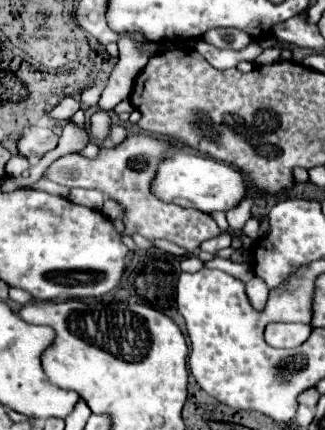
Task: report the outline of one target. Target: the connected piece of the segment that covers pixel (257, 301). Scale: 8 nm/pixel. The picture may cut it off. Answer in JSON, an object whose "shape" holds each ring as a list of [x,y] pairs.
{"shape":[[[252,278],[248,284],[246,284],[246,294],[248,294],[248,300],[252,304],[254,310],[262,310],[266,306],[266,300],[268,300],[268,288],[266,284],[260,280],[260,278]]]}

